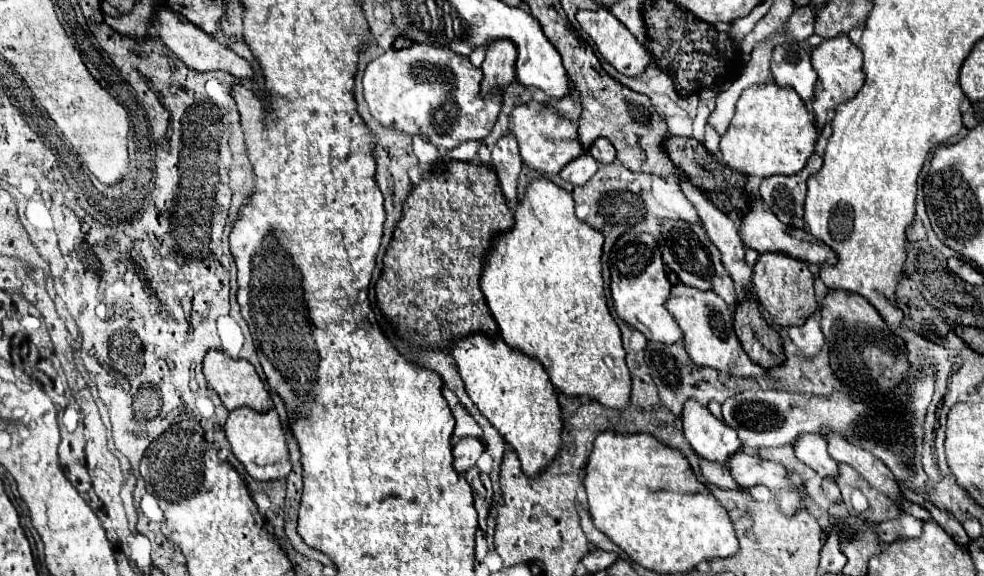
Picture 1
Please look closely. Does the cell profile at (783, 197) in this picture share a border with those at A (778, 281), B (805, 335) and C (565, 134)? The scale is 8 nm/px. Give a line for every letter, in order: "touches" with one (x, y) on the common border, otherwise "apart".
A: apart
B: apart
C: apart

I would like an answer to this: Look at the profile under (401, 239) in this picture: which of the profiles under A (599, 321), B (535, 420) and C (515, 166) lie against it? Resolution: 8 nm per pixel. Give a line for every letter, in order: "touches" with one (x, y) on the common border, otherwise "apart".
A: touches (482, 269)
B: touches (471, 334)
C: touches (501, 188)

